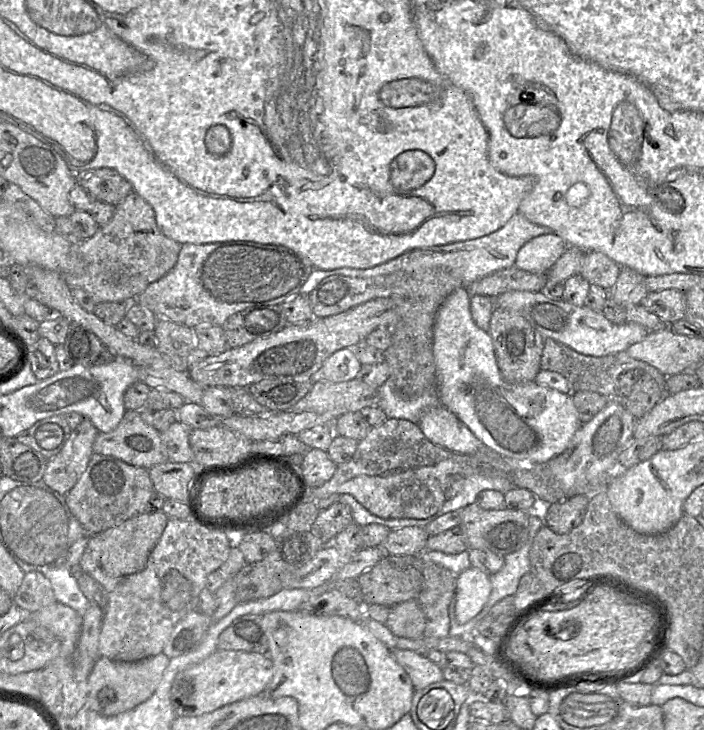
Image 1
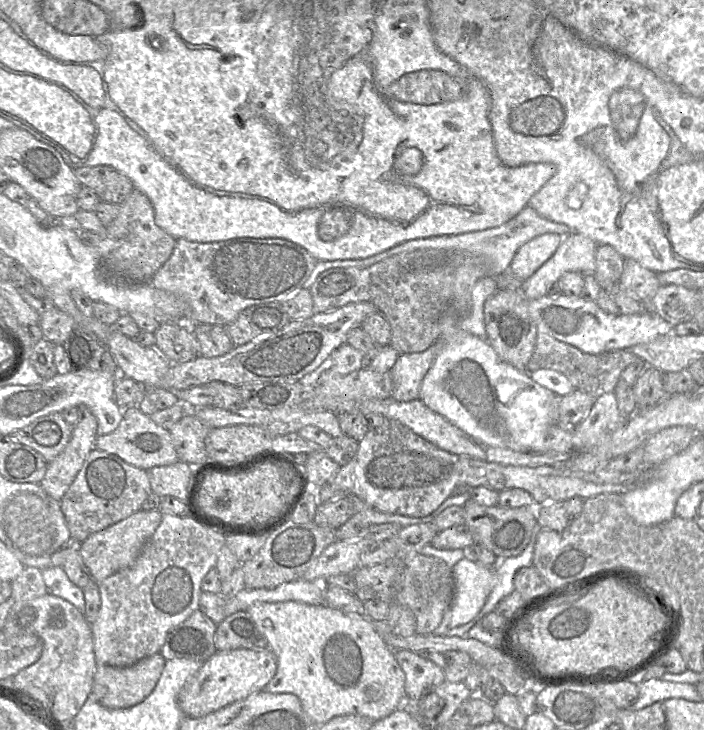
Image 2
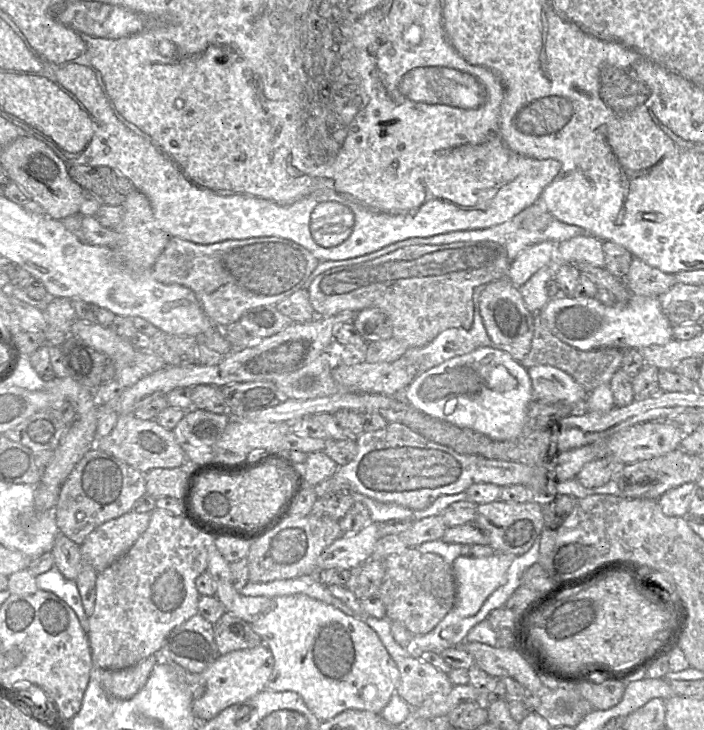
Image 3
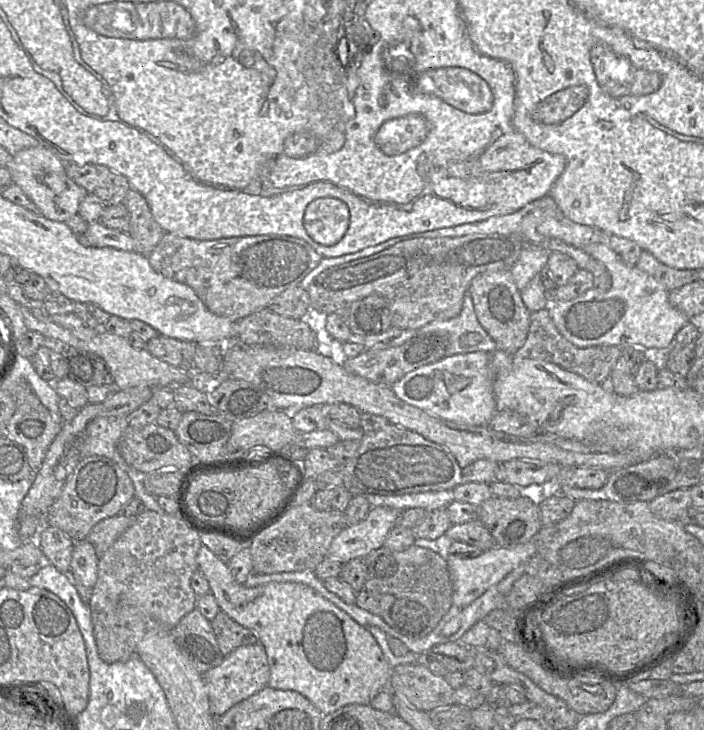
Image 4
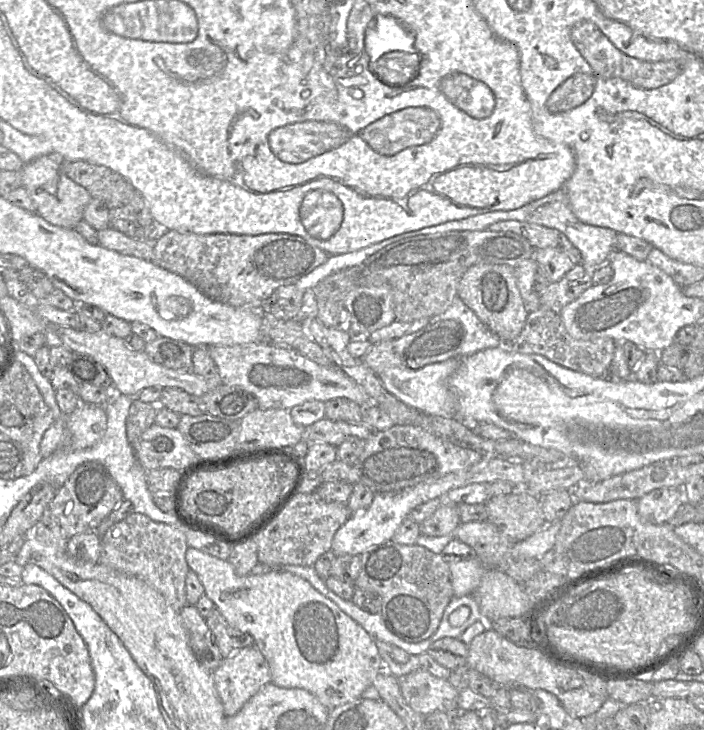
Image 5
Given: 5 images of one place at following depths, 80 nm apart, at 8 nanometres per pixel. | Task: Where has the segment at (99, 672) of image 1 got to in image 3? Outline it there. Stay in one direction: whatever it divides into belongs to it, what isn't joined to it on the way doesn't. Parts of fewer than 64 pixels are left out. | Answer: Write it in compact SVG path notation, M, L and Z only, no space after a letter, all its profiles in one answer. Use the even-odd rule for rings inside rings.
M154 655L126 669L103 670L100 684L111 697L121 700L130 699L144 687L158 662L158 655Z

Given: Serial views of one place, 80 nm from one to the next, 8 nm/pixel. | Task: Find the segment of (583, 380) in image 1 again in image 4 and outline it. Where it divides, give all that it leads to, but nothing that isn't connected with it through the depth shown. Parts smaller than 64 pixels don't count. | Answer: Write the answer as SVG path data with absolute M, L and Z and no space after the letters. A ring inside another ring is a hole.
M548 308L530 314L529 332L524 345L512 357L542 360L556 364L569 372L578 374L590 382L601 384L610 374L621 357L621 349L616 346L593 346L578 348L569 342L556 328Z

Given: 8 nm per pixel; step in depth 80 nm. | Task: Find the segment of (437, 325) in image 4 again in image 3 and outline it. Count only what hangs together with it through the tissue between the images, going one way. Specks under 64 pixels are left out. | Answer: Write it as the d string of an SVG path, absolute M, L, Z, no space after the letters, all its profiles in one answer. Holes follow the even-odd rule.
M479 285L473 291L474 314L470 328L448 328L425 346L408 348L405 357L417 366L417 374L452 357L468 354L480 347L493 346L479 311L479 298L484 288L485 285Z

